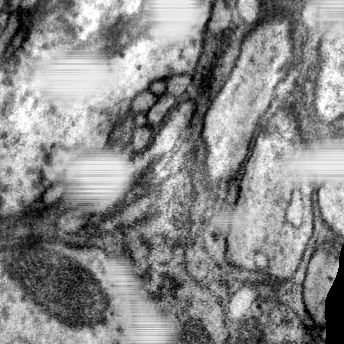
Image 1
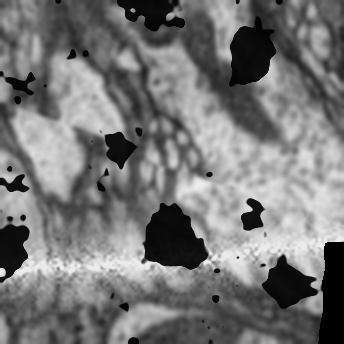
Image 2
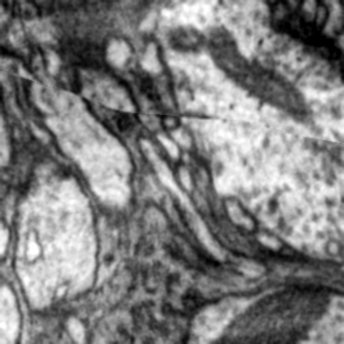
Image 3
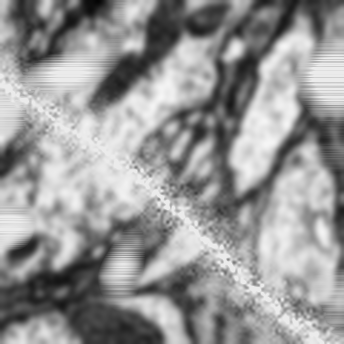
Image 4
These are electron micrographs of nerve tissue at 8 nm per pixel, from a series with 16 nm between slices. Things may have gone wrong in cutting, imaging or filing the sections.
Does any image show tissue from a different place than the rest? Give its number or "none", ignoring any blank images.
none

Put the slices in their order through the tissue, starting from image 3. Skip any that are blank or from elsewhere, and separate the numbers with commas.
3, 1, 2, 4

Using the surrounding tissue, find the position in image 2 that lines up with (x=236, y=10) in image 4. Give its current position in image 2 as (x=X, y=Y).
(x=123, y=27)

